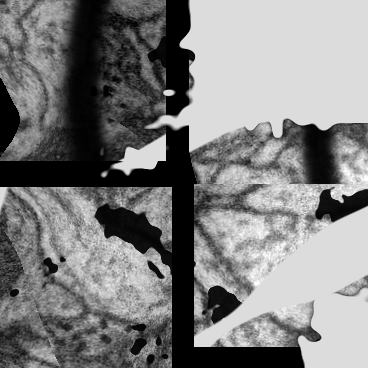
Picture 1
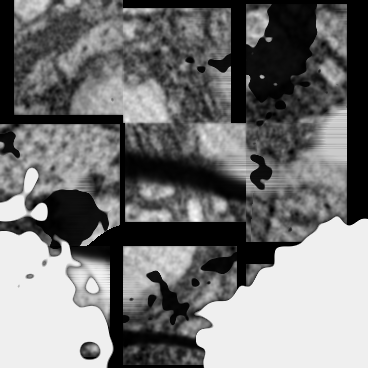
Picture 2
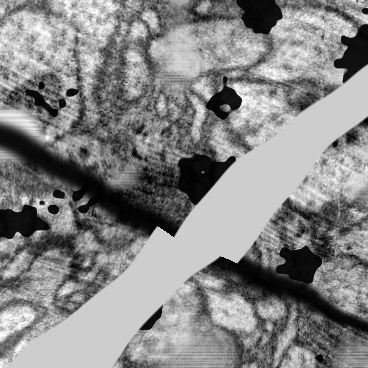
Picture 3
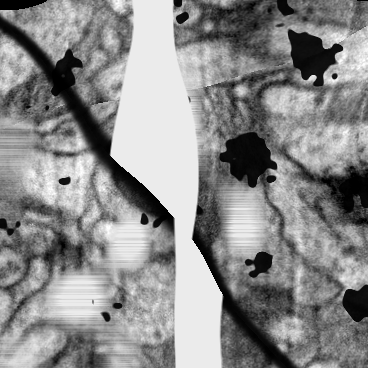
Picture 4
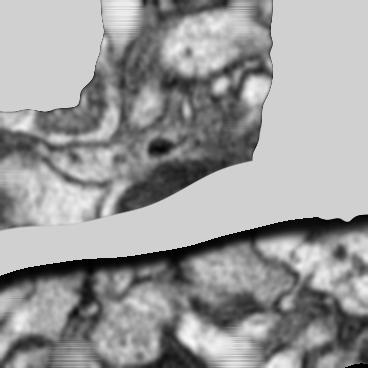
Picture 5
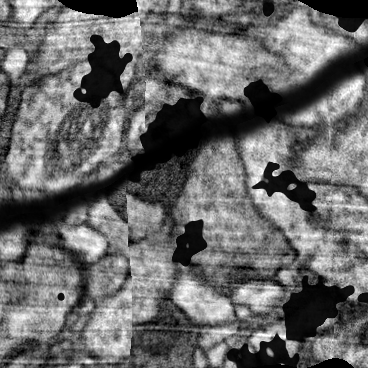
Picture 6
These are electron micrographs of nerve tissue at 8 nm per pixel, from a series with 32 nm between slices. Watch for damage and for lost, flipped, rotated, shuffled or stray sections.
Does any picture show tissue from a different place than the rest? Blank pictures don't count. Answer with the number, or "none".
2

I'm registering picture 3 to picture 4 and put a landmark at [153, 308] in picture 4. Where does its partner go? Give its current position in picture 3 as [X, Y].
[167, 323]

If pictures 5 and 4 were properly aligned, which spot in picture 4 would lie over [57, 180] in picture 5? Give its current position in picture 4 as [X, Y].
[50, 161]

